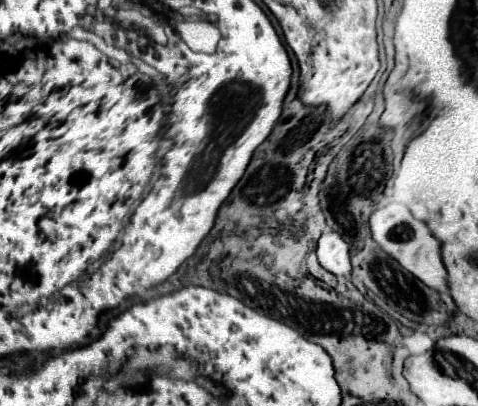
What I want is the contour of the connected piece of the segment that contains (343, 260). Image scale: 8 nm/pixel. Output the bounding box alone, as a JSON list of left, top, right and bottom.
[317,230,351,276]

